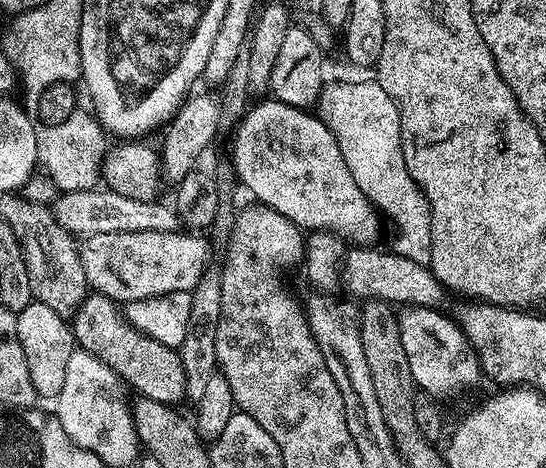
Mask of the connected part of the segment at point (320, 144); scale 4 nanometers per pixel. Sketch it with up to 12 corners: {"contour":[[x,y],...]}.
{"contour":[[276,100],[231,142],[240,185],[302,231],[376,243],[331,128]]}

